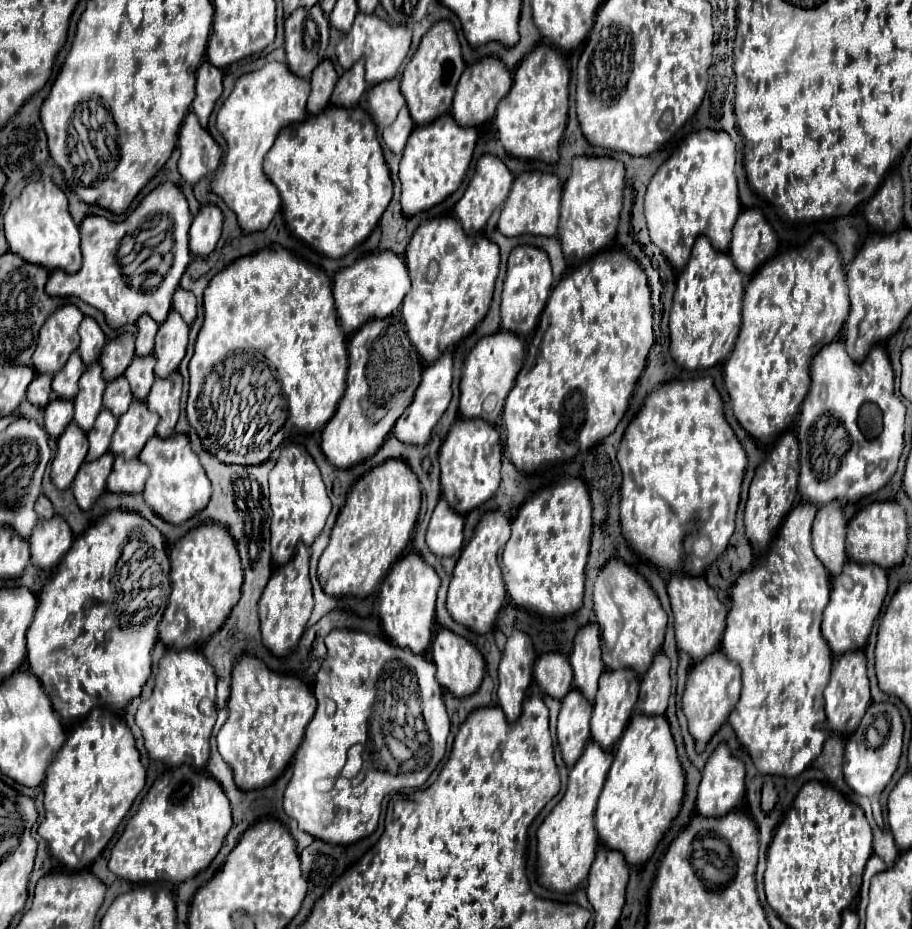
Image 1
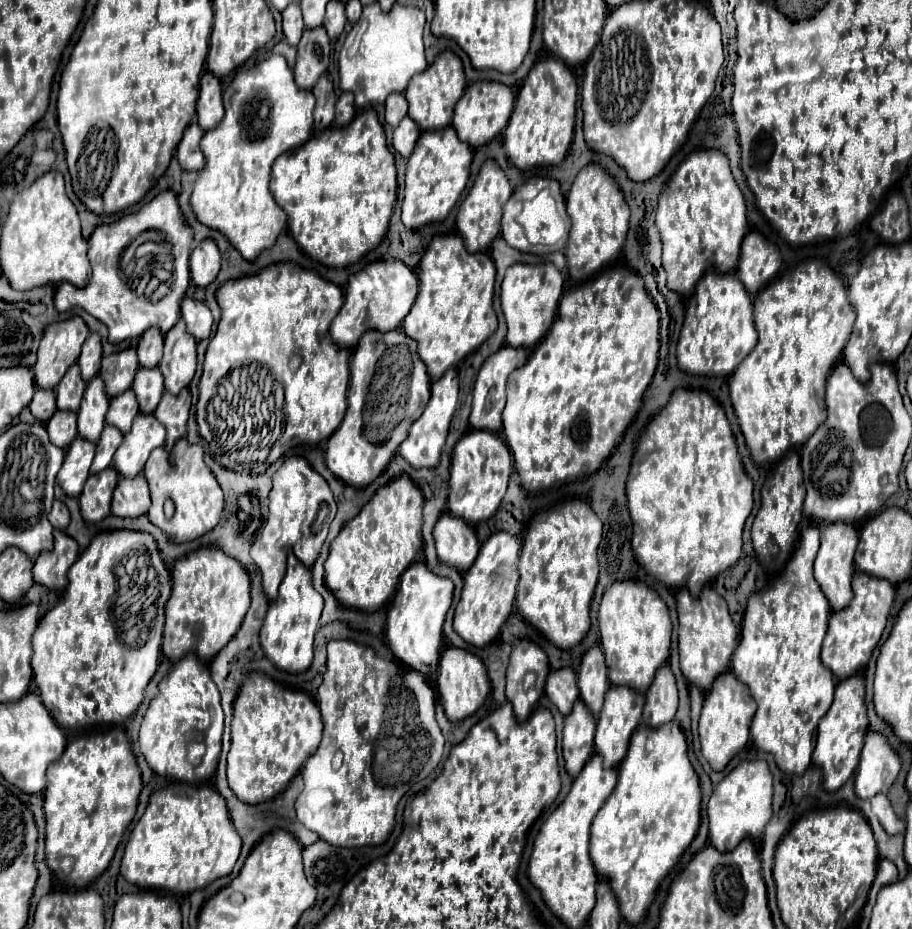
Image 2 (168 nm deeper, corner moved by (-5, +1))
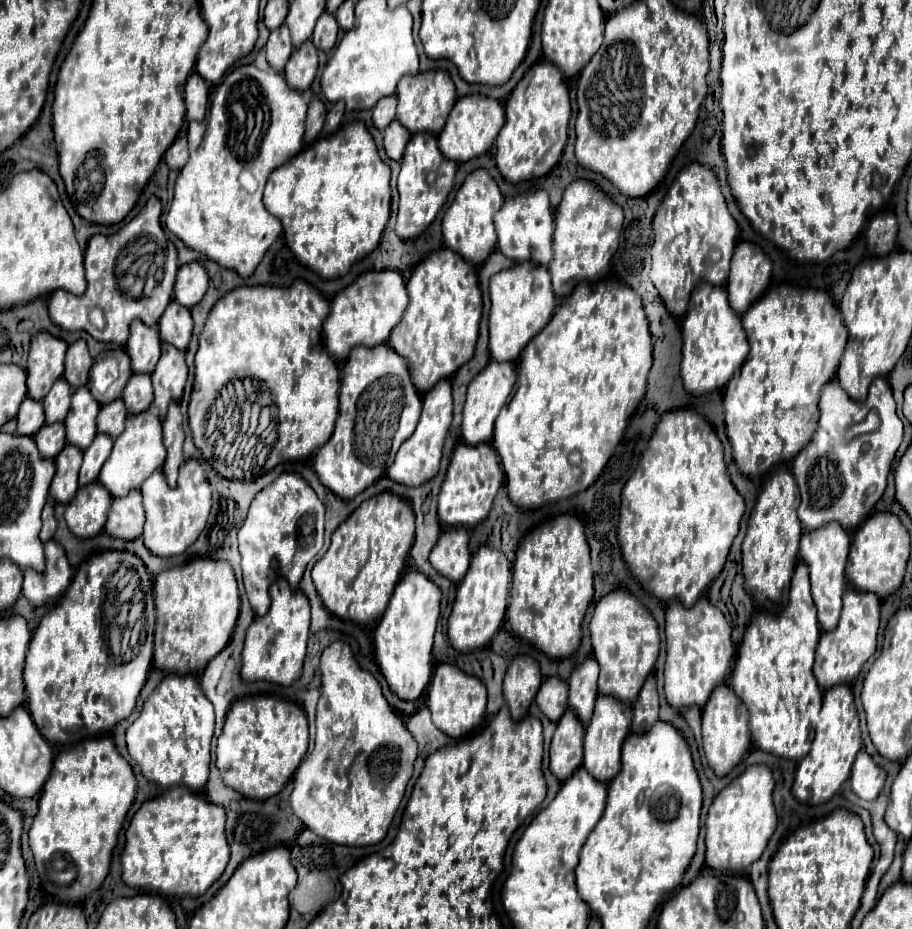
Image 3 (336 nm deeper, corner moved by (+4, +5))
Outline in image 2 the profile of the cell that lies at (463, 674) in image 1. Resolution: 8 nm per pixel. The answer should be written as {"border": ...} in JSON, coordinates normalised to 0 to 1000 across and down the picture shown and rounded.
{"border":[[[490,696],[484,712],[481,712],[481,722],[479,722],[479,746],[481,746],[481,755],[486,759],[488,772],[492,776],[508,776],[512,772],[516,772],[536,750],[538,746],[538,735],[534,729],[534,720],[530,716],[530,712],[508,699],[499,699],[499,696]]]}

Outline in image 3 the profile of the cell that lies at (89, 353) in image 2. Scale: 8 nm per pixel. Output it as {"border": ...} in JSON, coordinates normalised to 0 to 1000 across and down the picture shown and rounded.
{"border":[[[90,365],[81,367],[72,378],[70,408],[79,414],[79,419],[86,419],[96,412],[99,395],[101,395],[101,384],[96,380],[96,371]]]}

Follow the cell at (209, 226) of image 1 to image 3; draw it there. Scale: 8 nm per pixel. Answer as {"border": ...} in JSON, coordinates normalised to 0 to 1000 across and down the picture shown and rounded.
{"border":[[[208,281],[202,283],[195,292],[193,298],[193,309],[191,309],[191,320],[200,328],[213,330],[226,315],[228,311],[228,292],[219,281]]]}

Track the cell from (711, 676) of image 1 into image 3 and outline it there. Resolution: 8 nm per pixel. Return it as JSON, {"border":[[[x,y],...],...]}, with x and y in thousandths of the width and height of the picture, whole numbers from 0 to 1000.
{"border":[[[796,735],[787,737],[783,746],[779,746],[779,755],[770,761],[770,798],[774,819],[787,836],[794,836],[803,830],[803,826],[816,815],[822,804],[822,789],[820,789],[820,763],[814,752],[805,746],[805,742]]]}

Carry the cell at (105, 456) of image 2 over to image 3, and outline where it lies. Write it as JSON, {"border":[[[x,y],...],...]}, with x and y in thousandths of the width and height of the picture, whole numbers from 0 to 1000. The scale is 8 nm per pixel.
{"border":[[[107,466],[101,475],[101,479],[92,485],[92,498],[88,505],[88,522],[94,522],[103,516],[107,516],[107,509],[112,505],[112,498],[121,492],[125,481],[125,473],[116,466]]]}

